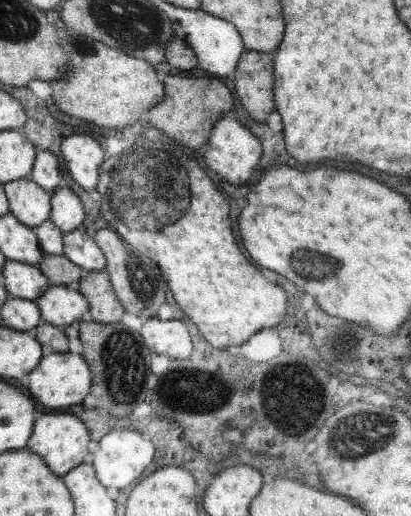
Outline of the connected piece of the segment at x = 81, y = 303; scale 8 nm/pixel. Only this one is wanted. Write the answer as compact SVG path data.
M48 286L34 303L41 321L52 326L68 326L88 311L88 302L73 286Z

